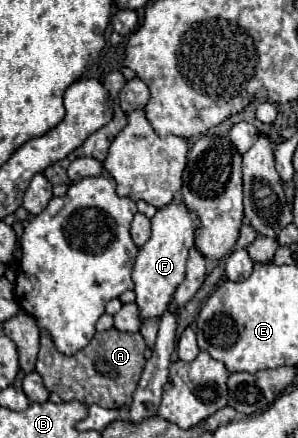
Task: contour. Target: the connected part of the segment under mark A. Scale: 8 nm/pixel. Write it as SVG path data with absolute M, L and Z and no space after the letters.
M115 328L107 332L97 332L87 348L65 356L57 352L49 332L41 332L41 350L37 358L37 372L41 374L49 392L61 396L61 400L77 400L81 404L99 404L101 408L129 408L133 392L139 384L145 366L145 342L139 332L117 332Z

